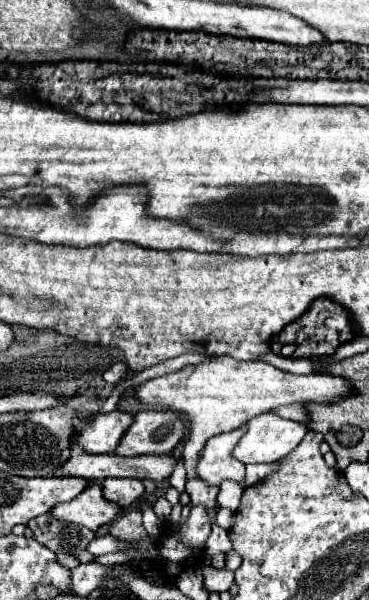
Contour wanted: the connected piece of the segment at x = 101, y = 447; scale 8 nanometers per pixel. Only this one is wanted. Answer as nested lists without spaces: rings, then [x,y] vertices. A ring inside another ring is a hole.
[[[115,410],[109,414],[97,414],[85,430],[75,434],[75,444],[89,454],[113,454],[131,424],[133,416],[129,412]]]

